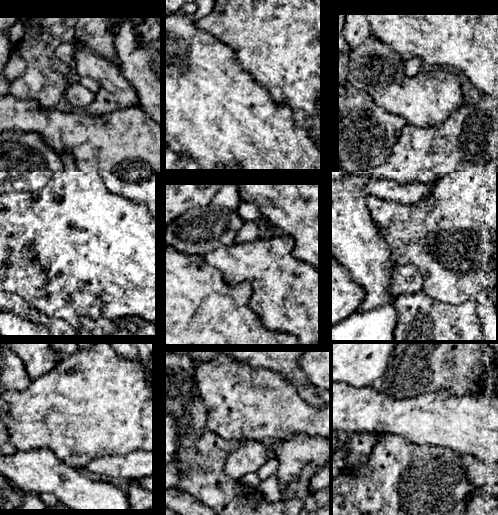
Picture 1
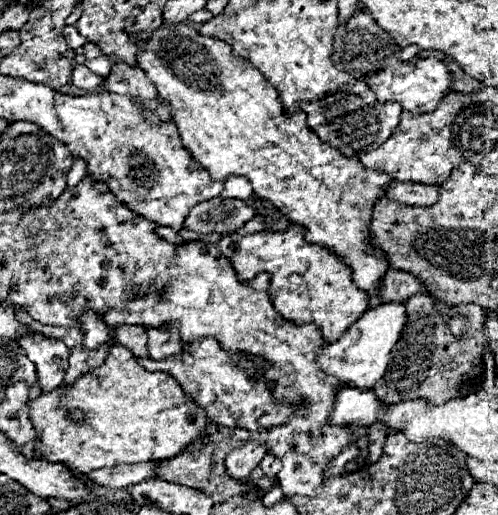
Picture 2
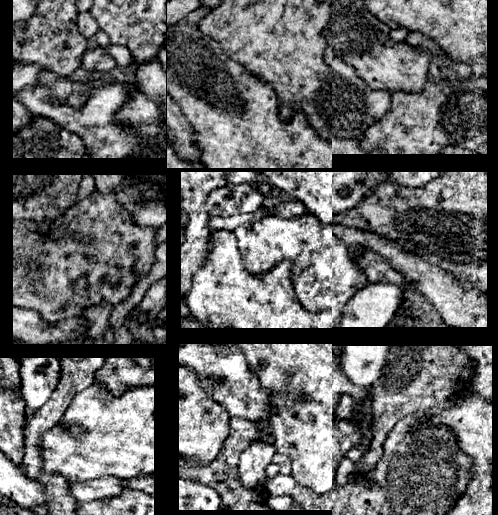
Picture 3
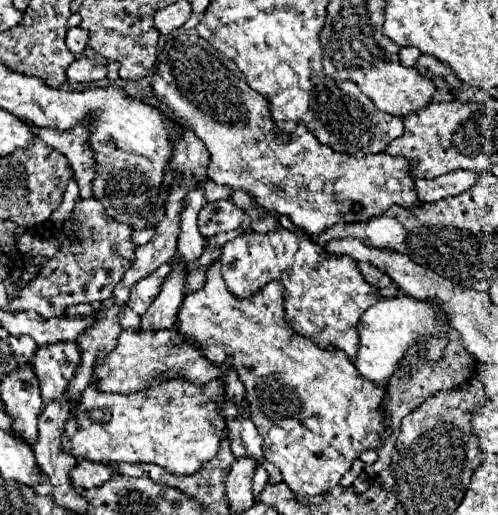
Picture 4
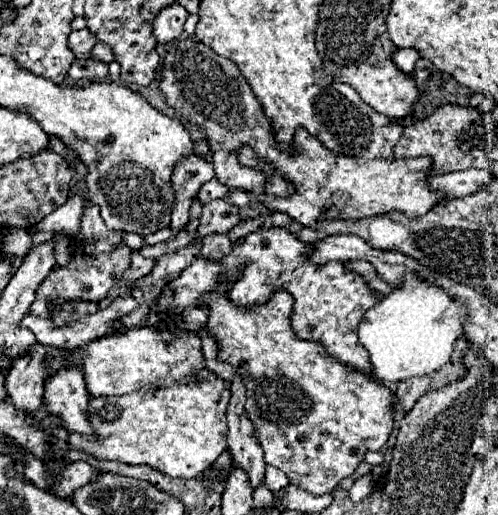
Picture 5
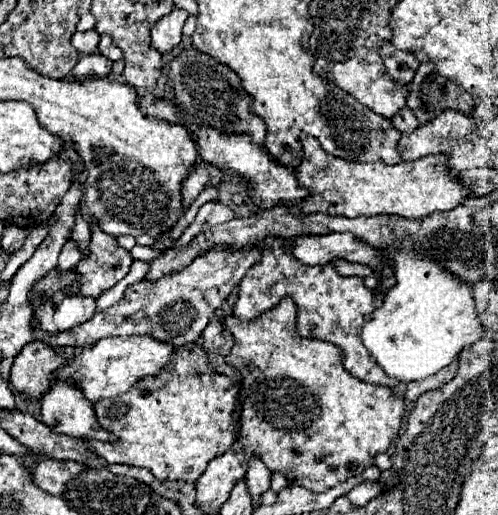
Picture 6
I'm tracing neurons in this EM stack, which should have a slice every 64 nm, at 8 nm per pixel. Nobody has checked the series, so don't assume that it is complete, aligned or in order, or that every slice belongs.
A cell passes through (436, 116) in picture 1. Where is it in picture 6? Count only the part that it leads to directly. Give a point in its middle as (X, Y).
(351, 17)

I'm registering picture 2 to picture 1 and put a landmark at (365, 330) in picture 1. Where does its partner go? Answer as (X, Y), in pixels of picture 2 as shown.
(367, 334)

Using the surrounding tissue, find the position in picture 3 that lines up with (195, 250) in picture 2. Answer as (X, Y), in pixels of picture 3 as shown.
(210, 234)

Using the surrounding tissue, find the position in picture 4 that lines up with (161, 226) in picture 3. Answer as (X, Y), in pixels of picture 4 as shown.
(148, 223)

